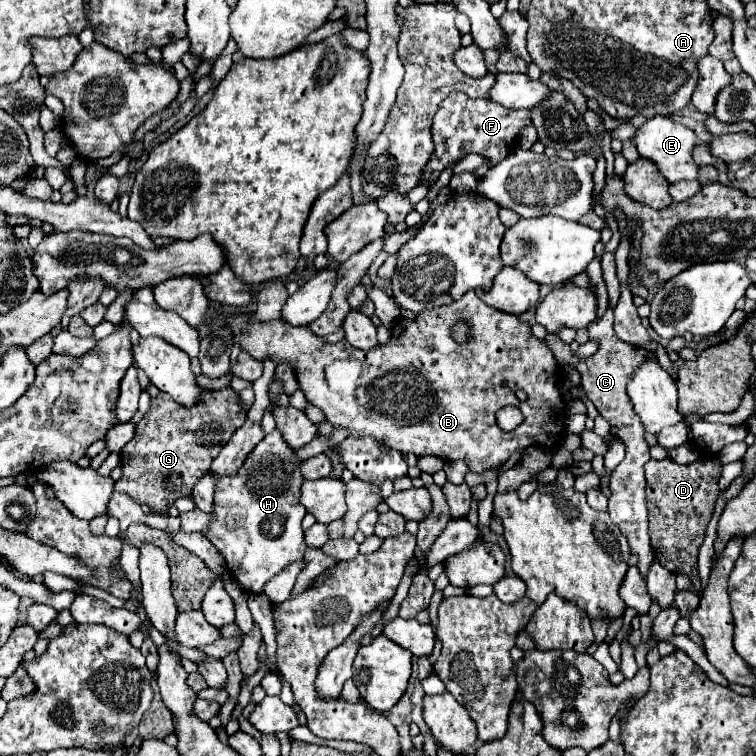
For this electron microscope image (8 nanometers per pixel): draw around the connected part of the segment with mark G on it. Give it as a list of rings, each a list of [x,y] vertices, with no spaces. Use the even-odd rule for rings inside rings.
[[[231,388],[207,392],[193,408],[181,408],[175,404],[175,400],[171,400],[171,396],[159,392],[155,398],[151,398],[149,412],[137,424],[135,438],[121,452],[123,476],[115,482],[115,490],[131,496],[137,504],[147,504],[153,512],[165,512],[175,504],[177,498],[191,496],[197,480],[211,468],[211,462],[219,456],[221,448],[229,442],[231,434],[245,422],[245,418],[247,414],[239,406],[237,392]]]

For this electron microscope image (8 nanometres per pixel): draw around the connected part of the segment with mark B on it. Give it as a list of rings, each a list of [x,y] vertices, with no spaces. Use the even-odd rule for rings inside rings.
[[[467,292],[467,296],[459,298],[455,304],[443,308],[425,308],[425,312],[419,312],[417,318],[401,318],[391,328],[389,342],[377,344],[367,352],[351,348],[347,340],[329,344],[317,338],[309,328],[295,328],[281,320],[249,324],[249,314],[243,314],[235,316],[229,326],[241,342],[241,348],[257,360],[265,360],[269,356],[275,364],[289,362],[297,372],[299,388],[305,392],[309,404],[321,408],[335,428],[349,430],[349,436],[353,438],[371,436],[379,444],[399,450],[403,456],[437,456],[445,462],[463,460],[471,472],[483,474],[487,470],[501,468],[515,452],[523,452],[529,446],[555,450],[565,434],[567,406],[559,392],[561,370],[551,348],[545,340],[533,336],[527,322],[487,306],[475,292]],[[459,318],[467,318],[471,322],[469,344],[457,344],[451,338],[451,326]],[[517,390],[523,390],[527,400],[519,400],[515,396]],[[509,404],[517,406],[525,420],[515,430],[503,432],[497,426],[495,412]]]

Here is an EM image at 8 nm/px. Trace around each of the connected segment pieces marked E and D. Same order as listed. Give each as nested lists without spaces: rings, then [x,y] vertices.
[[[655,116],[647,120],[635,134],[635,146],[643,158],[649,158],[655,162],[655,166],[661,170],[661,174],[669,182],[679,180],[699,180],[699,166],[693,160],[693,148],[697,144],[697,136],[693,130],[689,130],[683,124],[671,122],[665,116]]]
[[[719,458],[697,460],[681,466],[673,460],[649,460],[645,464],[647,478],[647,508],[649,508],[649,536],[655,558],[671,572],[685,572],[693,578],[691,588],[699,592],[697,552],[705,536],[705,526],[711,520],[715,502],[719,498],[717,480],[721,474]]]

